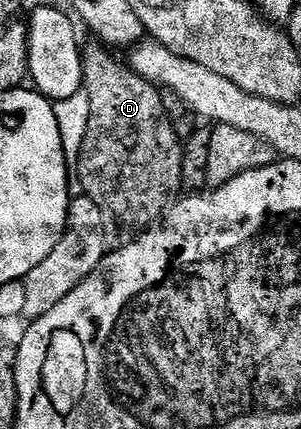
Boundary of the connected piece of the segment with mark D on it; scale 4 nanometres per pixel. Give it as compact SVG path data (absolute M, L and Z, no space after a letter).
M95 40L83 46L84 83L82 91L90 99L90 127L82 143L74 173L80 176L83 196L107 211L117 226L144 231L157 224L182 193L182 139L170 127L161 90L142 79L123 60L112 58L113 50Z

